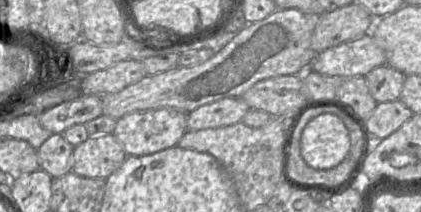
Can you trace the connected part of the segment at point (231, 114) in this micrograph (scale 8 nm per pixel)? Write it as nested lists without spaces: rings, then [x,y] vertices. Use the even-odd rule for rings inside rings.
[[[229,97],[203,105],[188,113],[187,131],[234,125],[250,110],[242,97]]]

